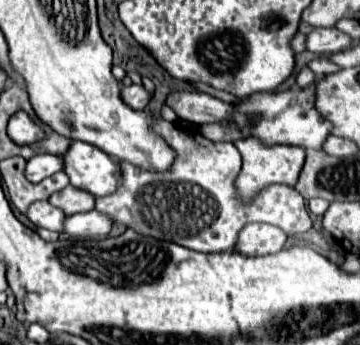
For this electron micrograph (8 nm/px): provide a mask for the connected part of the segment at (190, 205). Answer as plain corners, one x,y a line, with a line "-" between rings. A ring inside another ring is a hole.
154,118
152,124
156,124
156,132
176,152
176,164
168,172
144,172
122,162
122,186
112,196
96,198
96,210
110,216
112,222
132,228
142,236
176,242
198,252
232,250
238,232
248,222
270,222
288,236
298,236
312,228
304,198
292,186
274,184
274,194
258,194
250,204
238,202
234,180
240,172
240,152
232,142
212,142
196,130
162,118

